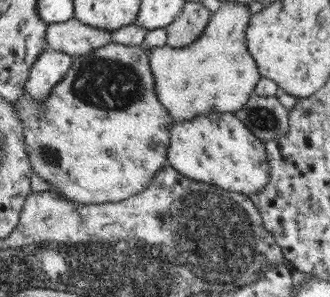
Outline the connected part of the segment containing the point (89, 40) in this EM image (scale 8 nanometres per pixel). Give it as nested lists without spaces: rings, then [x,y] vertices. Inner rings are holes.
[[[74,16],[64,22],[46,24],[45,41],[47,48],[74,57],[112,42],[107,30],[82,24]]]

